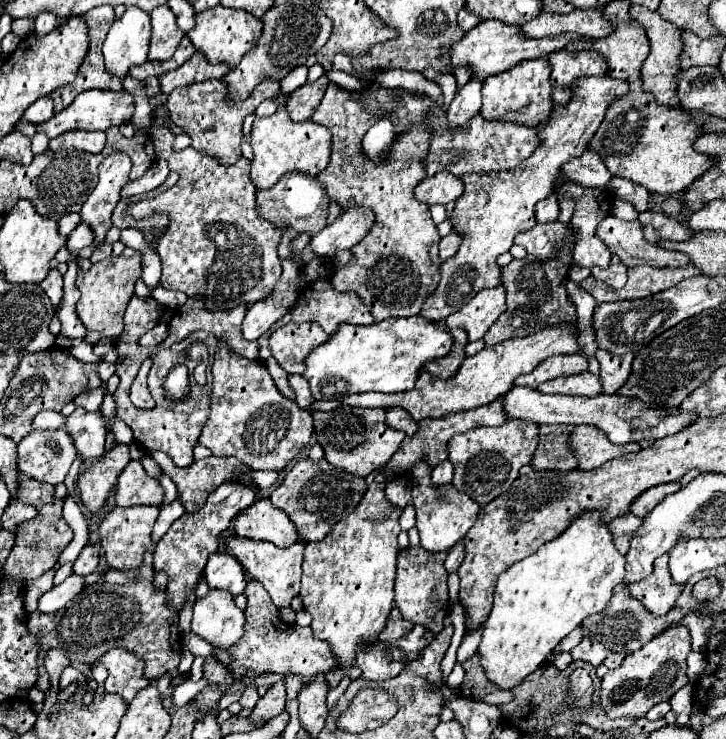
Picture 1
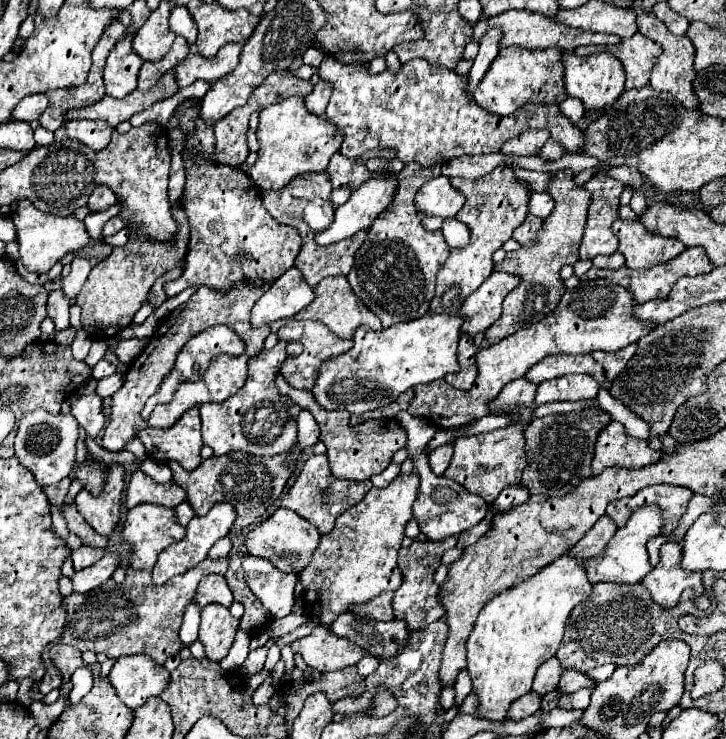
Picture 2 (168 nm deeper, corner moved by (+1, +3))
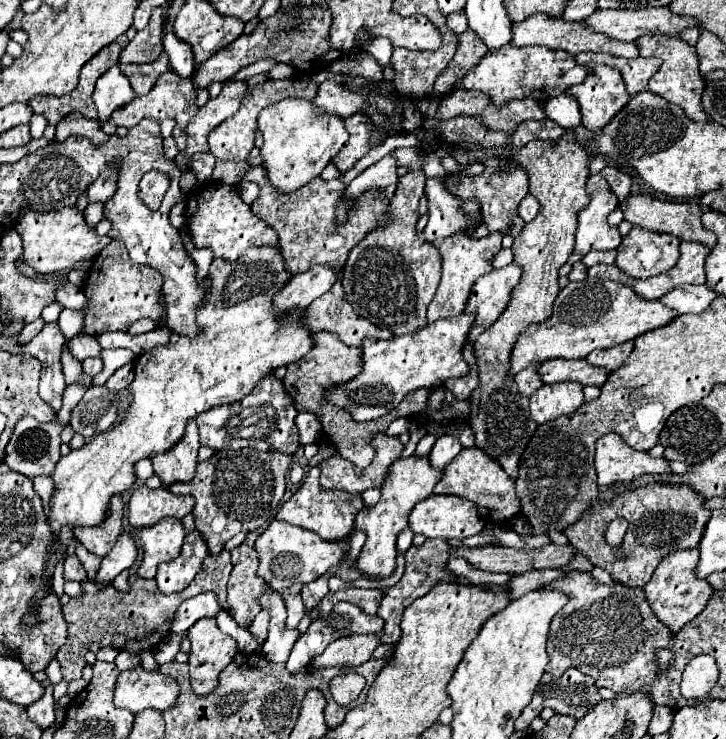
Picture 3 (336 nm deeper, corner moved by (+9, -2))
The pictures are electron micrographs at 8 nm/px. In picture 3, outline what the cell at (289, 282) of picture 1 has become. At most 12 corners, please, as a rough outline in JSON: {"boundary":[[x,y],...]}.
{"boundary":[[330,265],[294,275],[276,309],[304,309],[338,279]]}

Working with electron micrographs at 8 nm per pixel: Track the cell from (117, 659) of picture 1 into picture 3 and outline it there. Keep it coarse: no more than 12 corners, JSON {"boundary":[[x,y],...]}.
{"boundary":[[136,667],[120,673],[114,705],[132,713],[176,705],[174,677]]}

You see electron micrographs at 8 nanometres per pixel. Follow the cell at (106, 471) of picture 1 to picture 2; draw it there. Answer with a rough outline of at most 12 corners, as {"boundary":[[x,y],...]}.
{"boundary":[[124,468],[106,470],[102,494],[80,490],[76,508],[102,536],[120,520]]}

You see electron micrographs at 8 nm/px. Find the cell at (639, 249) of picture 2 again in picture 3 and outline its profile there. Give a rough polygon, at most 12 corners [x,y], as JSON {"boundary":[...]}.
{"boundary":[[634,227],[620,243],[616,265],[646,279],[672,269],[680,241]]}

